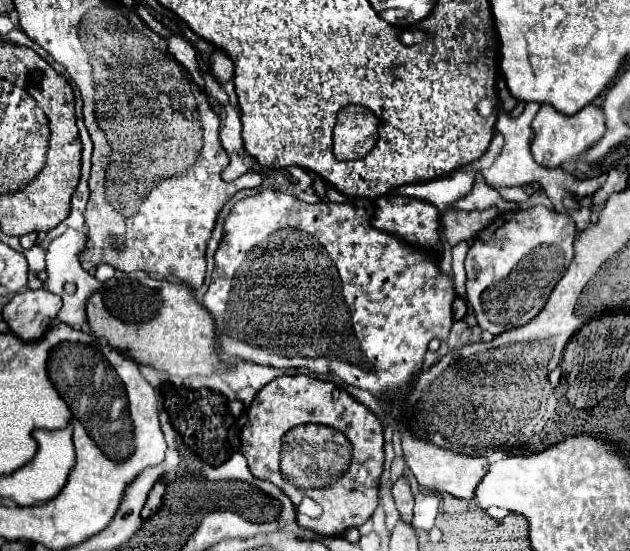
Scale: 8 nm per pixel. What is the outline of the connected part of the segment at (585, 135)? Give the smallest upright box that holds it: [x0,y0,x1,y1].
[531,105,605,167]

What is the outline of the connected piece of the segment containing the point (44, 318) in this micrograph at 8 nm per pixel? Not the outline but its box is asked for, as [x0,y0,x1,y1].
[3,289,61,341]

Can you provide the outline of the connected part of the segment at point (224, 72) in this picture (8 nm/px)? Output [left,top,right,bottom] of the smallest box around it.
[211,49,233,83]

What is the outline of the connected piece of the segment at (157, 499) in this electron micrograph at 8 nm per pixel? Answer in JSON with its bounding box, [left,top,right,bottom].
[143,481,163,515]

